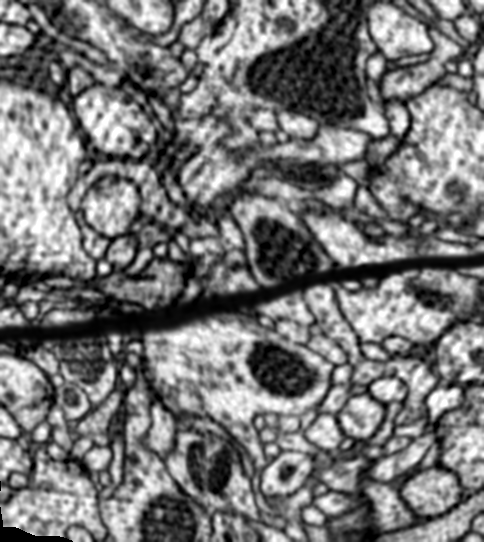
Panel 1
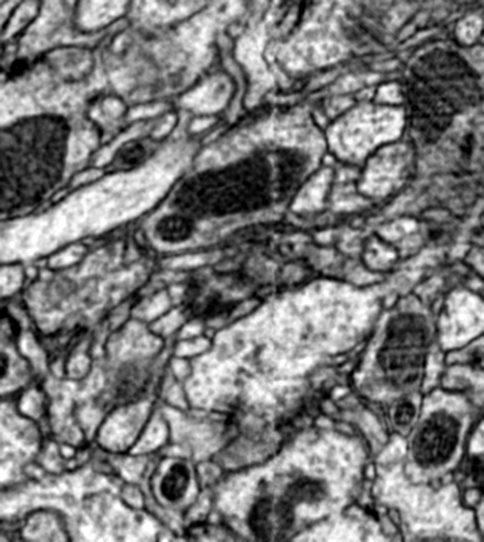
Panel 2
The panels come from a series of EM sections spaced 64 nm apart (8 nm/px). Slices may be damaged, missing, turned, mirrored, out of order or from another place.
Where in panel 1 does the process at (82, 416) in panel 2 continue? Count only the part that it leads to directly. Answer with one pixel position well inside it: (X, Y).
(388, 390)

